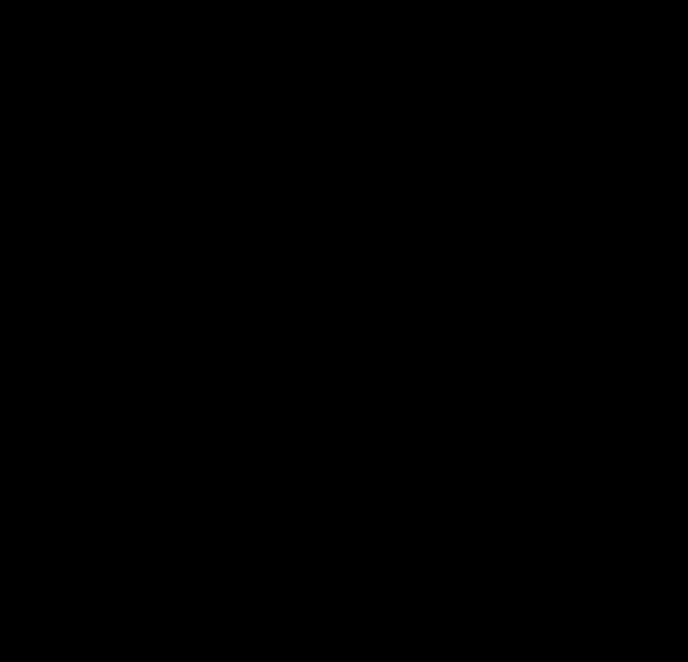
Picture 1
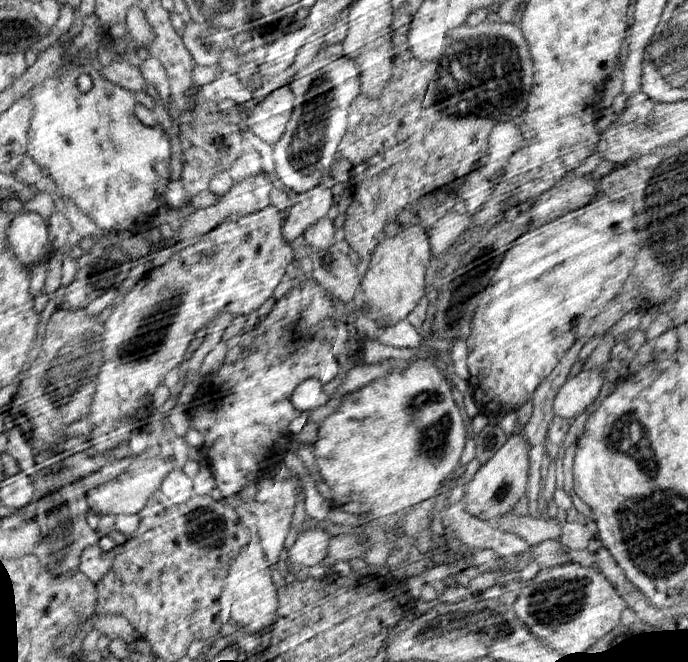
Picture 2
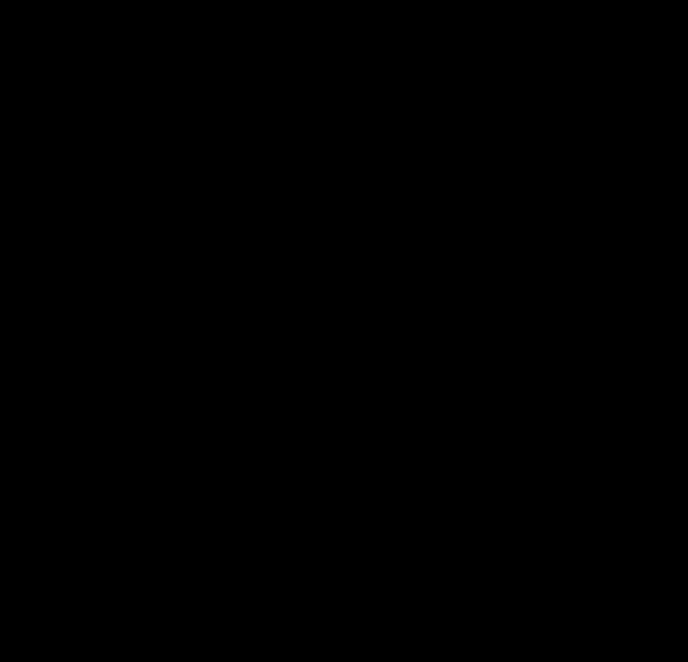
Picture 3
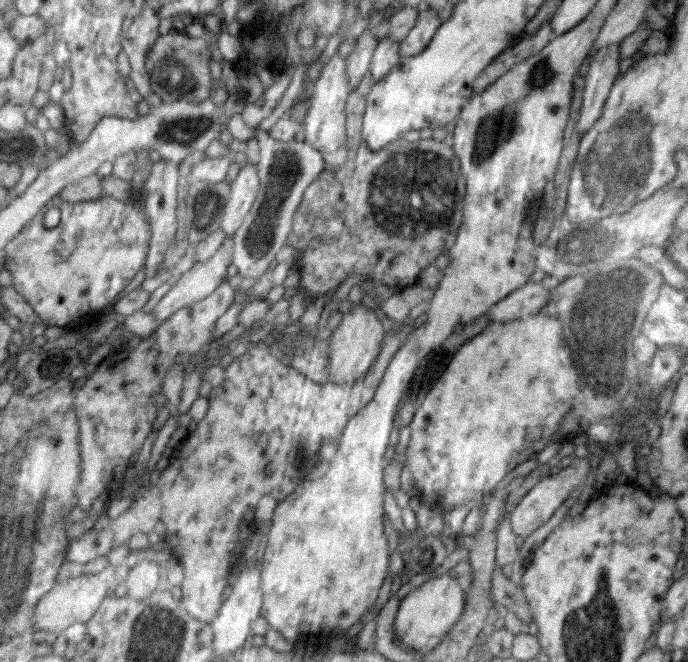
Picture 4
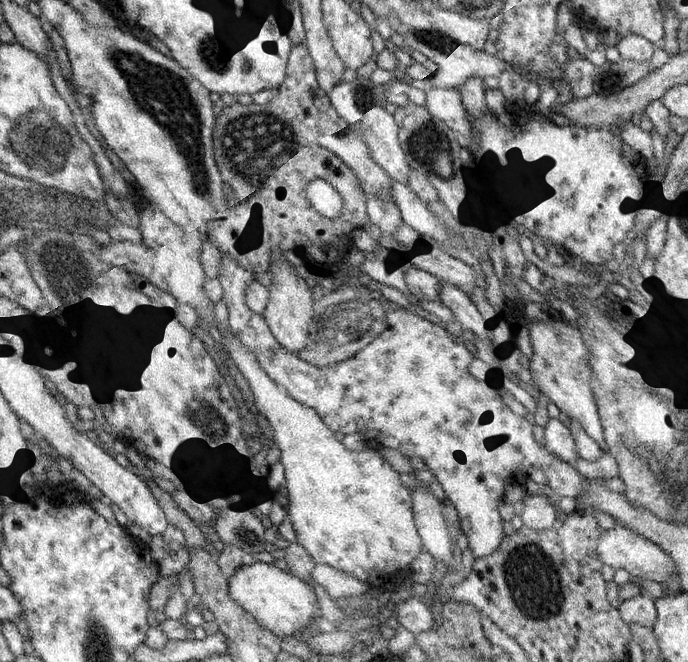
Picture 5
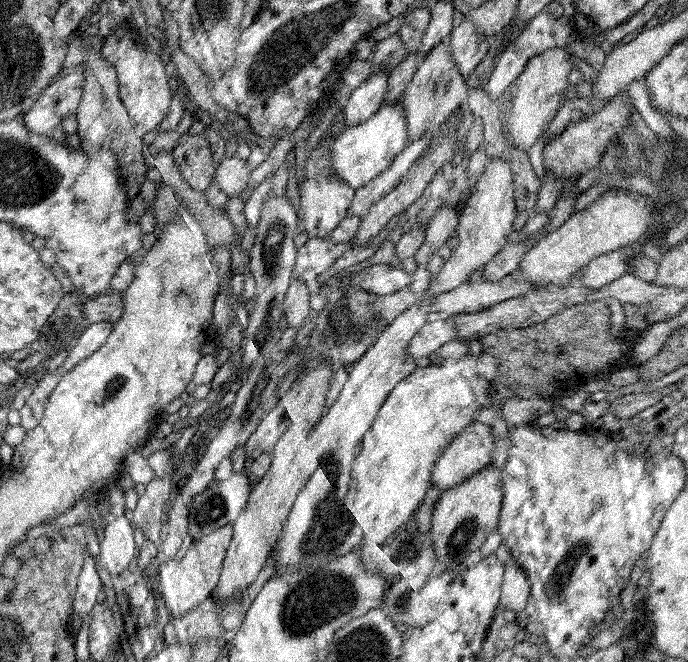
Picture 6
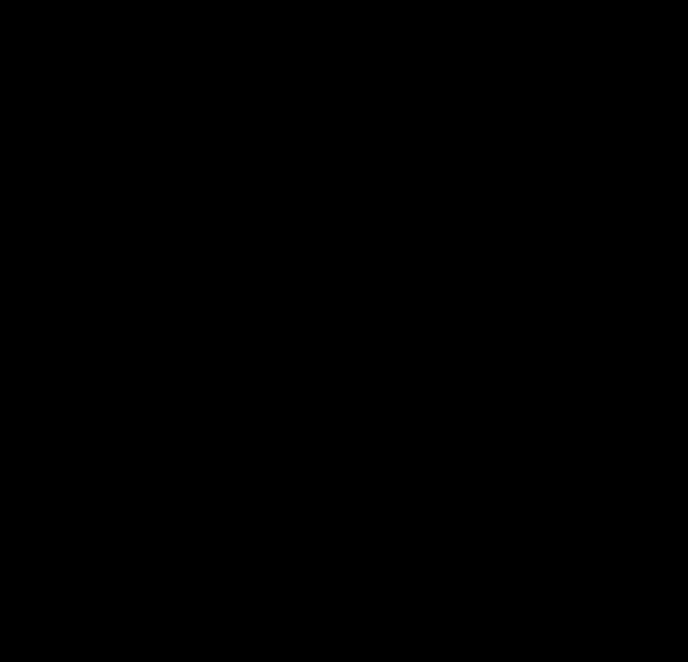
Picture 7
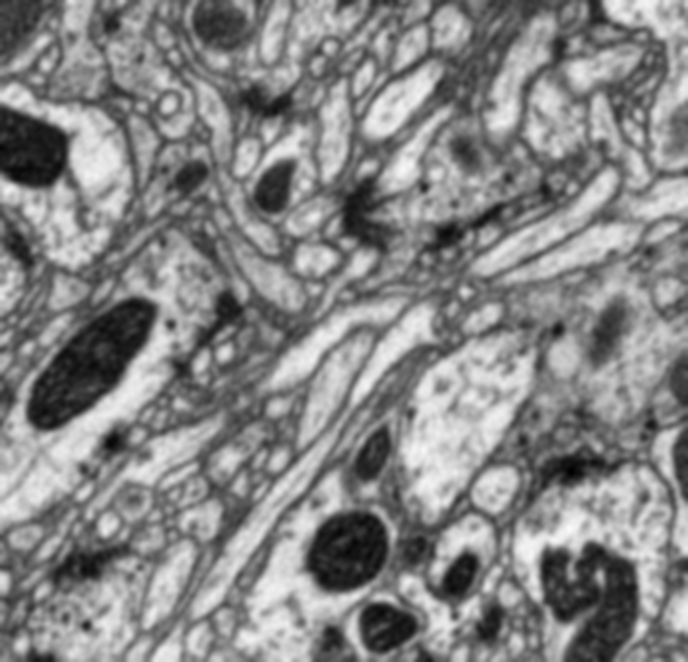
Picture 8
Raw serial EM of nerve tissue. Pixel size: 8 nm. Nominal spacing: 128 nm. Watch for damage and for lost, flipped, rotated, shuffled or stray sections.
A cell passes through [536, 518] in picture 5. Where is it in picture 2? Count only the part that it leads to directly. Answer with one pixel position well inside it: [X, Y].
[177, 491]

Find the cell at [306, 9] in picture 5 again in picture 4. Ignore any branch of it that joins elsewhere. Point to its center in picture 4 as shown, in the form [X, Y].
[325, 128]

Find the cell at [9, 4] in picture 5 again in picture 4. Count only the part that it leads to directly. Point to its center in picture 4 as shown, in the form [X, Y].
[605, 69]

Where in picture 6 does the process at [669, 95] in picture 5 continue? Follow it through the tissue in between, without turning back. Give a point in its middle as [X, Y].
[75, 205]

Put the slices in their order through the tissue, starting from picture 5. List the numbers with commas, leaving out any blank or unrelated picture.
5, 4, 2, 8, 6

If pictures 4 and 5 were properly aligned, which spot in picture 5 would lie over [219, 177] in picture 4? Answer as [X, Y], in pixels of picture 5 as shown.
[416, 121]

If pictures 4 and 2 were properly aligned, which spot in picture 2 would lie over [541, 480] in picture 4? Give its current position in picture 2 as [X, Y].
[595, 360]

